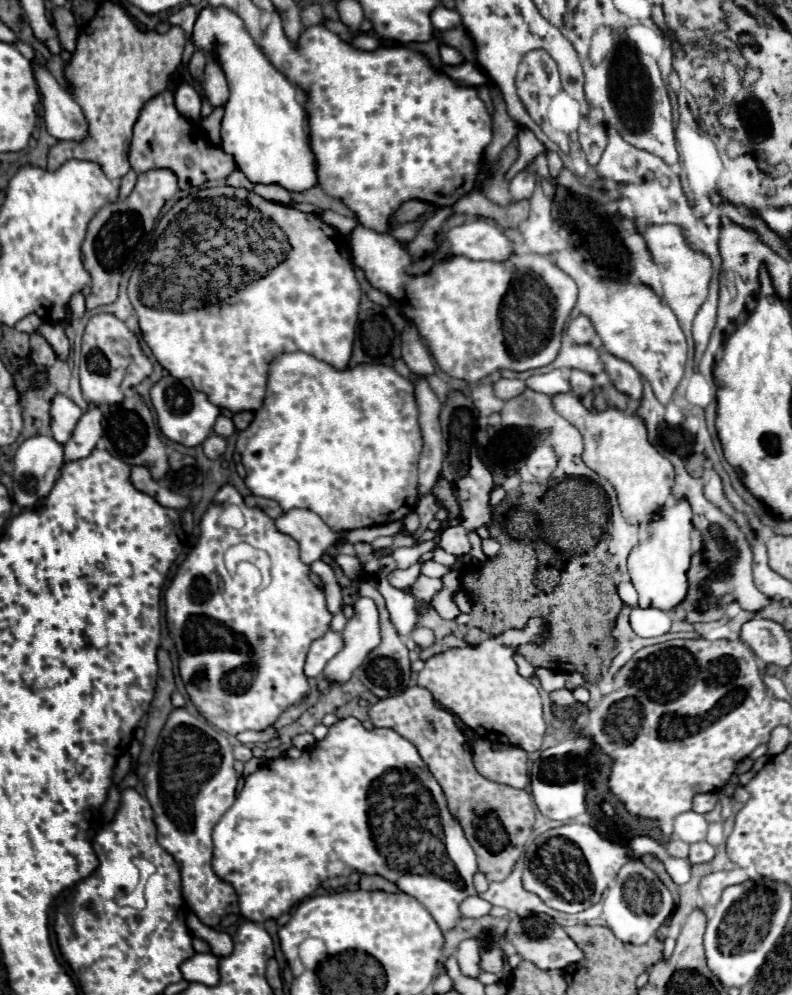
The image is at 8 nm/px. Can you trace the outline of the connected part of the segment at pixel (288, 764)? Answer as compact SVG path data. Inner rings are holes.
M354 716L348 718L340 718L338 722L334 722L326 734L326 738L318 740L312 748L304 750L300 758L290 758L290 756L280 756L274 758L270 762L266 762L264 766L260 766L254 774L246 776L246 784L240 792L240 796L236 798L236 802L232 804L232 808L220 818L220 822L214 828L214 860L212 860L212 868L216 872L216 876L228 884L232 884L232 888L238 894L238 904L240 904L240 912L244 918L264 924L266 920L276 920L280 914L290 912L292 906L296 906L298 902L302 902L304 898L308 898L310 894L314 894L316 888L320 888L320 884L328 878L336 878L336 876L350 876L352 872L360 872L360 874L378 874L390 882L394 882L404 894L410 894L412 898L416 898L420 904L424 904L424 908L428 908L428 912L432 914L432 918L438 922L440 930L446 932L450 928L454 928L460 922L460 912L458 906L464 898L474 896L474 884L472 884L472 876L478 872L476 866L476 854L470 846L470 842L464 836L464 830L460 826L460 822L450 814L448 804L446 804L446 796L440 788L440 784L436 782L436 778L430 774L428 766L424 764L424 760L420 758L416 746L412 742L408 742L406 738L402 738L398 732L394 732L392 728L372 728L366 730L362 726L362 722ZM422 840L438 840L438 876L430 876L430 864L436 858L434 854L434 846L432 842L424 844Z

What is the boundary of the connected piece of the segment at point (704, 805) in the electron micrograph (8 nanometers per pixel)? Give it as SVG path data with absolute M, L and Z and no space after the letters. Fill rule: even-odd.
M710 792L710 794L700 794L700 796L696 796L694 802L692 802L692 810L698 812L698 814L706 814L706 812L710 812L710 810L716 806L716 802L718 802L718 796L716 796L714 792Z

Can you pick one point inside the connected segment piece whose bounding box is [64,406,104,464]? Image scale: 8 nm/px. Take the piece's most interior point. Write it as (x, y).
(85, 437)

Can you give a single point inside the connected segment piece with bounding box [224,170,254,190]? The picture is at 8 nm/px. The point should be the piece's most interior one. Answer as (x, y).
(237, 179)

